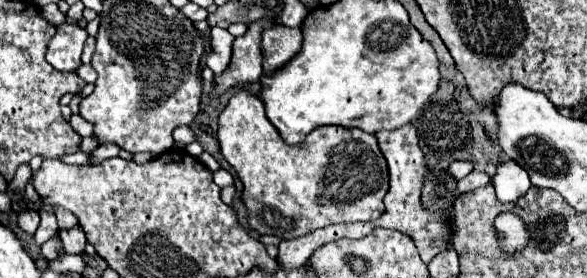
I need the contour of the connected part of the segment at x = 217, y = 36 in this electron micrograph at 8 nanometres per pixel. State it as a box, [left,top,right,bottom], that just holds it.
[206,28,234,74]

